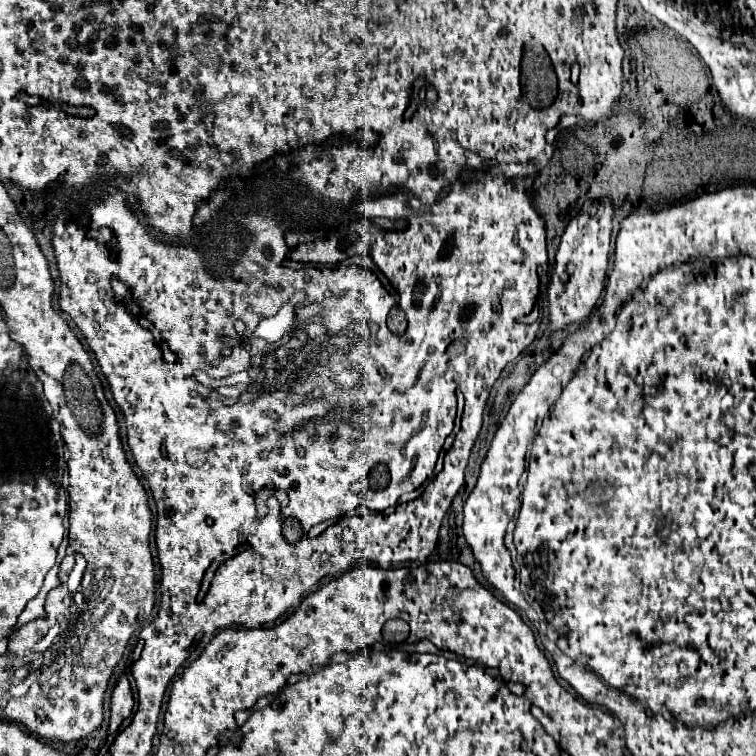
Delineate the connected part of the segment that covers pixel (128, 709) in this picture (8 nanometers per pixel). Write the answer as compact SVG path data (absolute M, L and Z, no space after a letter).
M122 674L112 692L110 700L110 723L108 731L115 733L125 718L132 714L134 696L132 688L125 674Z

